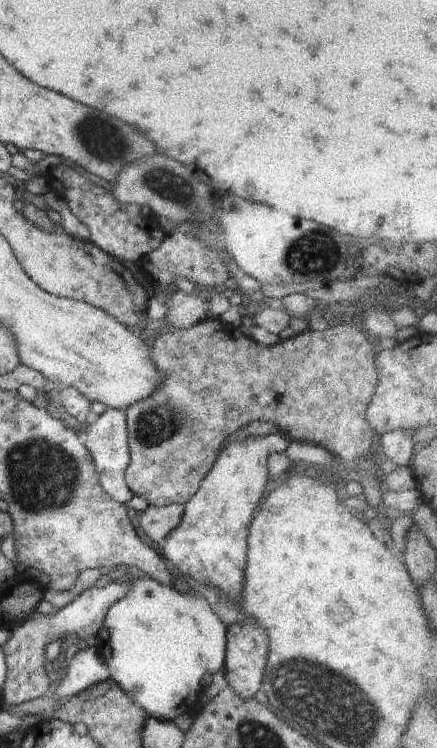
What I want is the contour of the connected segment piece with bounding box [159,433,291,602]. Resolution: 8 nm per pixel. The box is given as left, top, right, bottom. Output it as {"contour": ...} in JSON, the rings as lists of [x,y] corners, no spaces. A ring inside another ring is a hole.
{"contour":[[[277,433],[266,436],[244,435],[226,445],[224,450],[219,452],[214,466],[204,477],[196,494],[188,500],[188,504],[184,505],[182,522],[162,542],[159,553],[167,565],[177,573],[180,570],[182,575],[192,576],[200,584],[216,588],[220,594],[224,592],[224,598],[238,602],[238,596],[242,596],[242,580],[246,570],[249,526],[268,484],[268,456],[272,453],[284,452],[290,443],[291,440],[288,440],[285,435]]]}

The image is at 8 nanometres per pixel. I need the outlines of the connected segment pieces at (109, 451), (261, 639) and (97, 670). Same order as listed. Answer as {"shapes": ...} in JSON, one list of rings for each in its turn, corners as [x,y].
{"shapes":[[[[109,408],[98,416],[96,422],[85,425],[82,435],[83,444],[92,456],[104,492],[118,504],[129,502],[134,493],[128,488],[125,476],[126,468],[130,464],[129,446],[126,442],[125,411]]],[[[244,614],[244,620],[238,620],[228,626],[224,662],[225,679],[228,686],[245,701],[254,699],[256,692],[262,688],[266,658],[268,658],[268,636],[266,630],[254,618]]],[[[87,647],[83,651],[68,656],[67,669],[58,678],[52,691],[58,700],[68,700],[100,682],[106,682],[110,677],[108,666],[100,658],[96,648]]]]}

